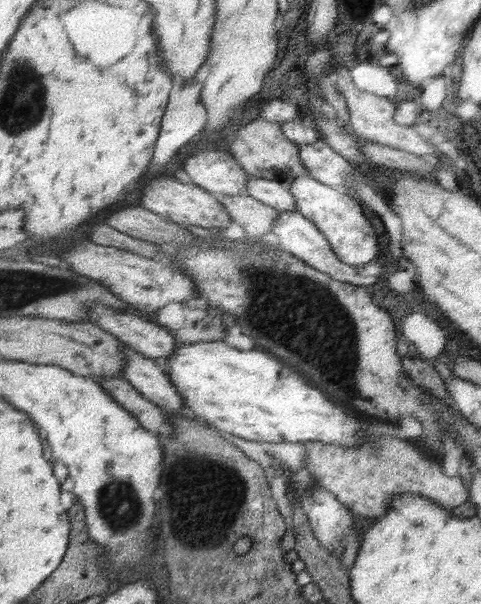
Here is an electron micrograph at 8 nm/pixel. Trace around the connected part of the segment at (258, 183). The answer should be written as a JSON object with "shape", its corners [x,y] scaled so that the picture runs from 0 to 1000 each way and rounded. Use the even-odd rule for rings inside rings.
{"shape":[[[520,291],[514,321],[580,351],[617,349],[617,333],[609,329],[605,316],[578,300],[530,296]]]}

